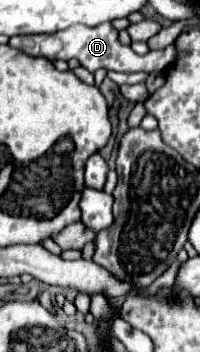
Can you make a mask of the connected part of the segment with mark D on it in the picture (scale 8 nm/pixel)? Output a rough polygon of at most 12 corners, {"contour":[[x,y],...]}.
{"contour":[[111,23],[59,31],[59,59],[87,71],[165,71],[175,47],[139,57]]}

